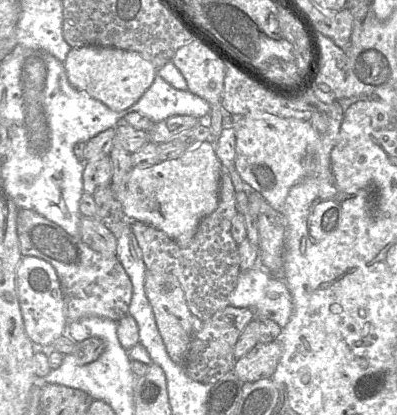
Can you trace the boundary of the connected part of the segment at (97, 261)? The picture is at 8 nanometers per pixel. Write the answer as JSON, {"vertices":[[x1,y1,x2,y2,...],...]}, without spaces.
{"vertices":[[19,210,17,235,22,256,40,258,56,270,68,323,86,317,99,317,118,323,128,314,133,285,118,257,105,257,92,250,81,238,69,235,59,225,33,210]]}

